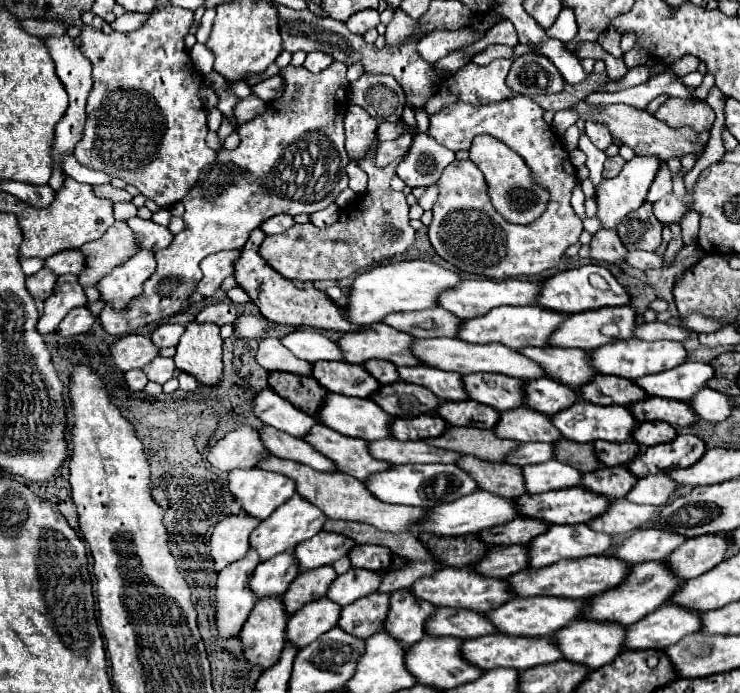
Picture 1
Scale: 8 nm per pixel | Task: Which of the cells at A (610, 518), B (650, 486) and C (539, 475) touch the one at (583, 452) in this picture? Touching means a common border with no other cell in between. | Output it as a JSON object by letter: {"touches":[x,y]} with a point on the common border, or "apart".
{"A":"apart","B":"apart","C":{"touches":[569,465]}}

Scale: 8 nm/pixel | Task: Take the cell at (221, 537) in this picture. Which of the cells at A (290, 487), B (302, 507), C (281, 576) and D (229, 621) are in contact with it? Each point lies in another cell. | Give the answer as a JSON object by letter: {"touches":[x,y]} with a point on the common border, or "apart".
{"A":{"touches":[252,516]},"B":{"touches":[252,532]},"C":"apart","D":{"touches":[235,561]}}

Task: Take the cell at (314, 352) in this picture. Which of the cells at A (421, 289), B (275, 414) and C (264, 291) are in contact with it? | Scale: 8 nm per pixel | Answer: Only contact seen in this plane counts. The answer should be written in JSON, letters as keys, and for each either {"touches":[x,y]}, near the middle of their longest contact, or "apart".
{"A":"apart","B":"apart","C":{"touches":[308,327]}}

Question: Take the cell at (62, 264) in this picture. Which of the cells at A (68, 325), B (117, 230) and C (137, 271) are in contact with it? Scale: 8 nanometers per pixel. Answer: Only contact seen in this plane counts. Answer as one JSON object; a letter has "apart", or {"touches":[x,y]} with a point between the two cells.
{"A":"apart","B":{"touches":[85,260]},"C":"apart"}

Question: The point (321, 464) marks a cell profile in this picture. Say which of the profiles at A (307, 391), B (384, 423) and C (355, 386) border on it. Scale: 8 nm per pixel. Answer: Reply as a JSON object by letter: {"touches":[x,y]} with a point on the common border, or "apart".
{"A":"apart","B":"apart","C":"apart"}

